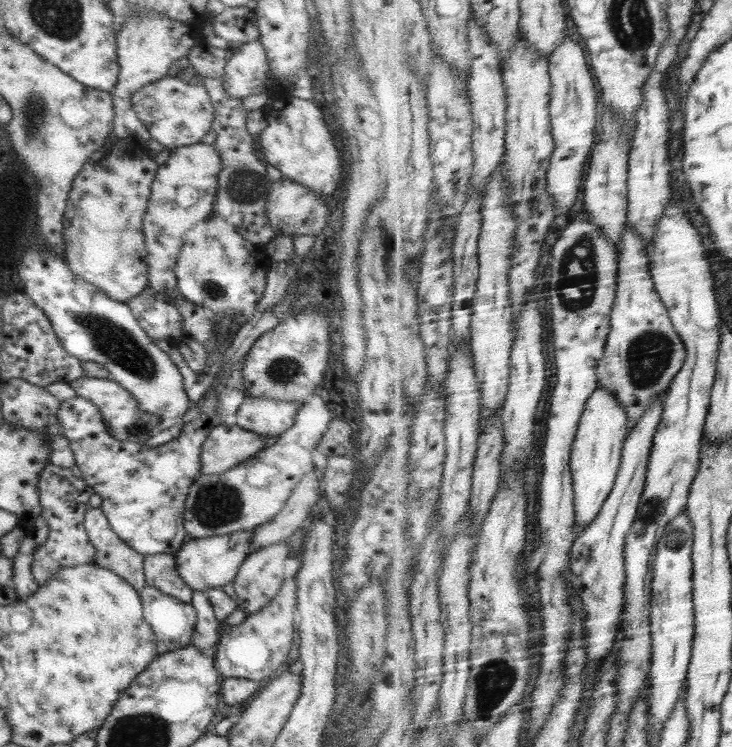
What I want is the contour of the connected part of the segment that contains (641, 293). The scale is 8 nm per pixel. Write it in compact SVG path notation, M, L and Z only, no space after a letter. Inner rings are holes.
M629 223L625 228L625 236L621 242L619 290L615 309L613 310L613 328L608 340L605 359L598 365L599 386L617 394L621 403L626 407L630 417L629 433L632 433L642 417L648 413L649 408L659 399L659 396L669 390L677 378L682 367L689 360L689 350L686 342L673 324L668 307L658 293L653 274L651 273L651 256L641 234L631 228Z

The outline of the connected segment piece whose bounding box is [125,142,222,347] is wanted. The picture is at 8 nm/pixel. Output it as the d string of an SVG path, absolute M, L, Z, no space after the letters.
M201 142L175 148L168 160L157 168L142 225L148 252L145 259L149 282L142 294L125 302L151 341L166 340L174 347L184 343L186 337L182 330L182 316L172 304L166 302L166 293L177 290L178 278L174 270L183 245L181 236L214 211L213 202L221 168L222 161L214 145Z

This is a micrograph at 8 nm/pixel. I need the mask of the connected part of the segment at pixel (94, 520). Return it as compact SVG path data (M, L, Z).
M90 507L85 512L83 525L96 549L95 564L114 571L131 584L136 592L142 590L146 586L143 573L144 557L120 540L109 527L110 523L102 509Z

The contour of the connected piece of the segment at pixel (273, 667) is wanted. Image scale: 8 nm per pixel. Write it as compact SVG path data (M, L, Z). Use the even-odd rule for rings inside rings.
M295 575L282 583L278 594L260 611L248 615L244 622L230 626L220 625L219 641L215 647L215 662L218 672L228 678L247 678L257 684L264 684L266 678L273 678L286 668L286 658L296 635L298 613L297 582Z

